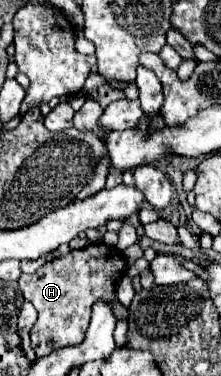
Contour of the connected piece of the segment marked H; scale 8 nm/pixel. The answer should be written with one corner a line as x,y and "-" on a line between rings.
103,242
89,244
83,250
71,250
63,258
47,262
35,274
21,274
19,288
35,308
37,308
37,322
31,330
31,346
37,356
47,356
55,348
81,344
91,320
91,306
97,300
107,302
113,308
117,320
127,320
129,310
121,306
117,300
115,288
121,276
127,270
127,260
121,250
115,246
107,246

